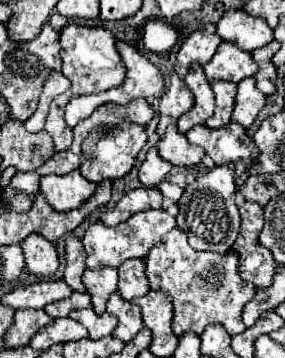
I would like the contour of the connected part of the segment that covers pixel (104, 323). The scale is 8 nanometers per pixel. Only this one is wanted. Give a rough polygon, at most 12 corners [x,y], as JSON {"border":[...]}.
{"border":[[73,310],[69,316],[89,330],[91,340],[111,336],[117,318],[107,312]]}

